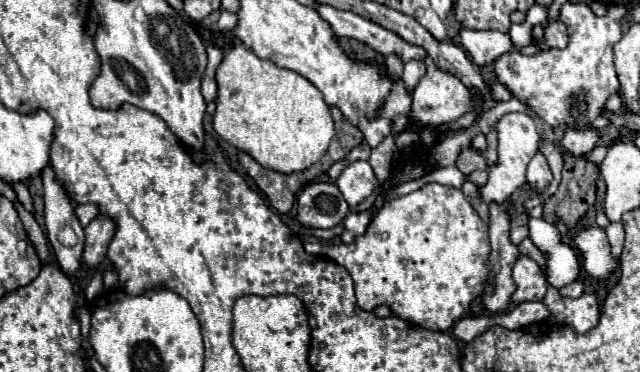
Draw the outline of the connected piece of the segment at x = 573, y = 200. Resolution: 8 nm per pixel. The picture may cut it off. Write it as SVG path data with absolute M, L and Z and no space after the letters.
M562 151L564 169L556 195L544 203L544 219L556 223L562 219L568 227L576 227L584 213L596 201L596 181L600 177L600 165L590 163L586 157L576 157Z

